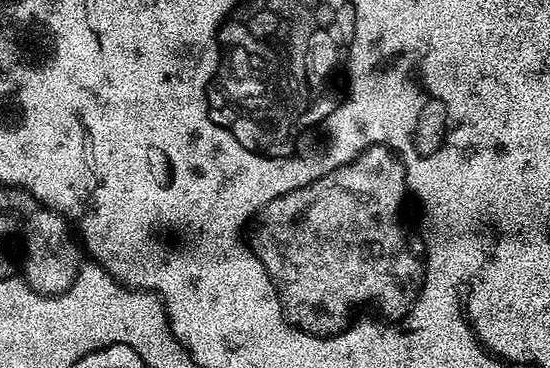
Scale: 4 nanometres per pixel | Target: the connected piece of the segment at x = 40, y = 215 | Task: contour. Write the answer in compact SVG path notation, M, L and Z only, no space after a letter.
M37 207L33 213L27 214L22 221L22 233L24 229L24 261L22 257L22 277L27 281L29 287L35 293L40 293L46 298L53 297L59 293L65 293L74 283L74 279L78 279L80 274L80 266L82 264L82 249L78 244L77 238L74 236L73 230L70 228L70 222L67 217L54 212L47 207Z

